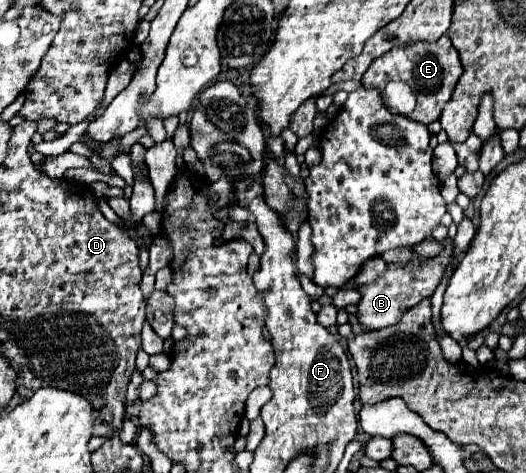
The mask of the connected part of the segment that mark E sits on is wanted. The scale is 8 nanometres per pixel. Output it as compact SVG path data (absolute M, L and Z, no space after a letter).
M443 35L441 39L437 39L433 43L417 41L417 43L401 45L401 47L387 51L385 55L377 57L375 63L369 65L361 83L367 89L371 87L371 89L379 89L379 91L383 91L387 81L409 83L417 95L417 107L411 113L407 113L407 117L413 121L419 121L423 125L429 125L431 121L439 119L439 111L443 109L443 103L447 103L447 99L451 97L451 91L453 91L455 83L459 81L461 73L463 73L463 69L461 69L459 53L453 47L451 39L447 35Z

